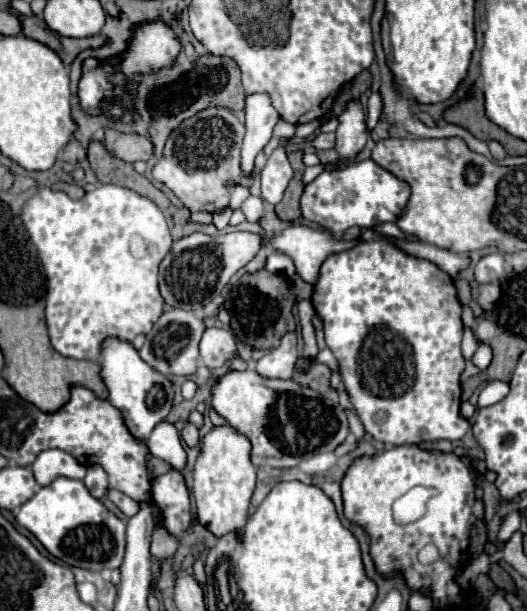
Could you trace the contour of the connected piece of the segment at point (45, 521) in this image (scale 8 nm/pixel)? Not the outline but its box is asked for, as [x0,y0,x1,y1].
[16,478,126,572]

